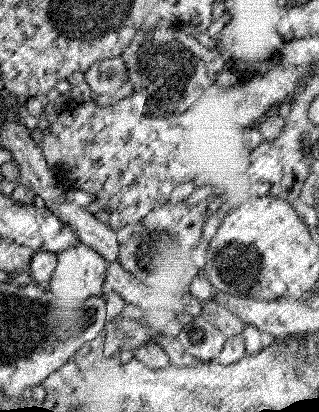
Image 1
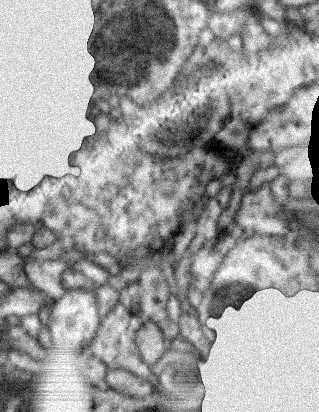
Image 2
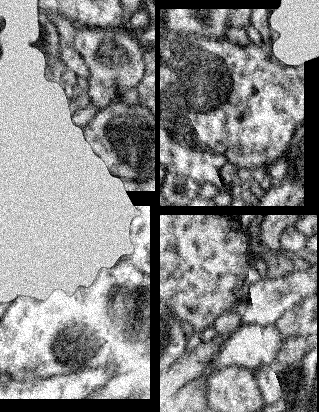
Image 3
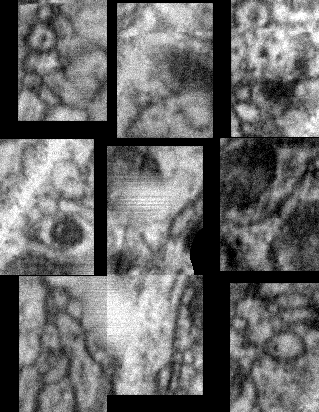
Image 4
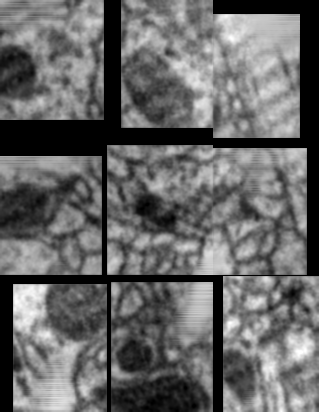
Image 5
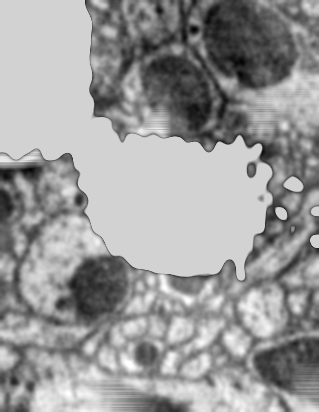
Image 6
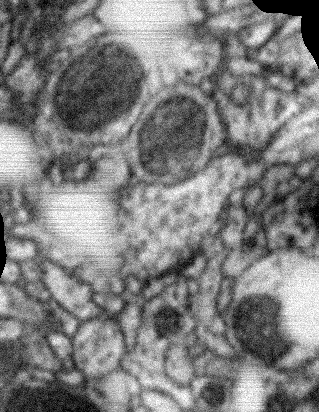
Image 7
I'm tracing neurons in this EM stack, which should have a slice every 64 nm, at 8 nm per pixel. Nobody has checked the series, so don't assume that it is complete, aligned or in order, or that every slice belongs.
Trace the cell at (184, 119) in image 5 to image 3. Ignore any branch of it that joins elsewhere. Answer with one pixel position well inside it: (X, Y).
(130, 144)

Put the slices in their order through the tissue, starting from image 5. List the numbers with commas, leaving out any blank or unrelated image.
5, 4, 2, 7, 6, 1, 3

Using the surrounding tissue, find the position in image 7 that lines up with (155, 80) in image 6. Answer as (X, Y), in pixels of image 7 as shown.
(192, 122)

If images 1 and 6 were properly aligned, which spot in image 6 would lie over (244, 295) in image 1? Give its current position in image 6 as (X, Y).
(98, 312)

